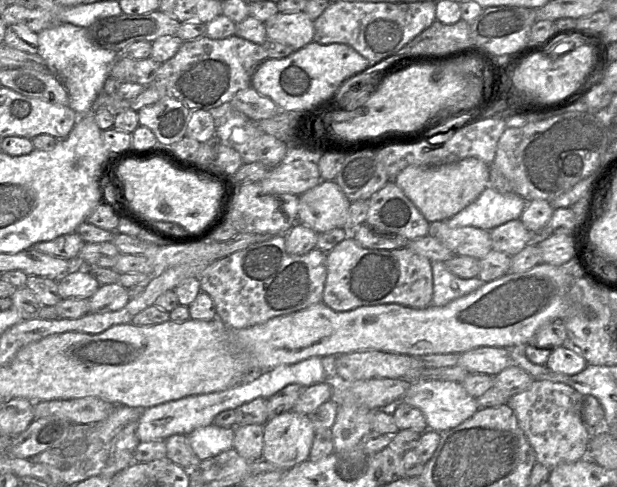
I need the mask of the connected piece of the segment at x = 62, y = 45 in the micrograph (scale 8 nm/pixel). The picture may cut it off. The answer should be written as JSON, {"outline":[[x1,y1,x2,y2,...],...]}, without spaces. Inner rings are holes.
{"outline":[[59,23,38,33,37,53,45,60,49,70,63,83,69,97,69,107,78,116,89,113,94,102,103,92,110,68,119,53,96,46,90,39,88,29,71,23]]}

